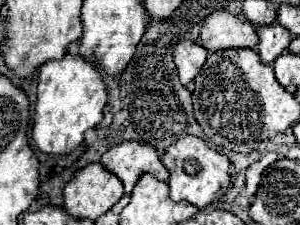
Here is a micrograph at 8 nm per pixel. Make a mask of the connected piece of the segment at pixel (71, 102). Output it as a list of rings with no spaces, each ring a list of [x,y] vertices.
[[[65,54],[61,60],[45,62],[39,68],[33,142],[49,156],[65,156],[73,152],[89,128],[95,128],[103,120],[103,106],[107,104],[105,84],[101,74],[83,58]]]

